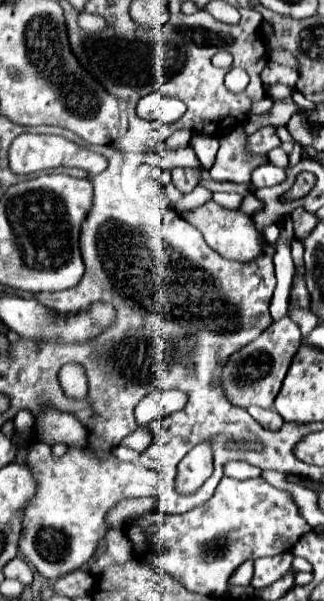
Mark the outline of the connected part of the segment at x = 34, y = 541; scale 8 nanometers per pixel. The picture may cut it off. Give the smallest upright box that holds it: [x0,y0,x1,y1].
[18,443,168,579]

